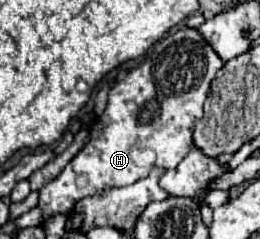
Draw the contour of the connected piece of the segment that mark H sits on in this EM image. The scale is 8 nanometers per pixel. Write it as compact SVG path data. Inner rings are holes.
M183 29L165 35L139 67L131 69L121 83L113 85L113 89L109 91L107 109L93 125L89 143L69 161L69 165L63 169L63 173L57 179L49 181L39 191L37 207L41 209L43 221L57 213L69 215L75 203L87 195L95 195L101 193L103 189L111 189L119 185L131 185L139 177L147 177L147 173L153 167L163 167L163 169L177 167L193 147L193 125L197 119L203 117L203 103L207 99L209 85L221 67L223 61L211 49L211 45L203 41L197 29Z

